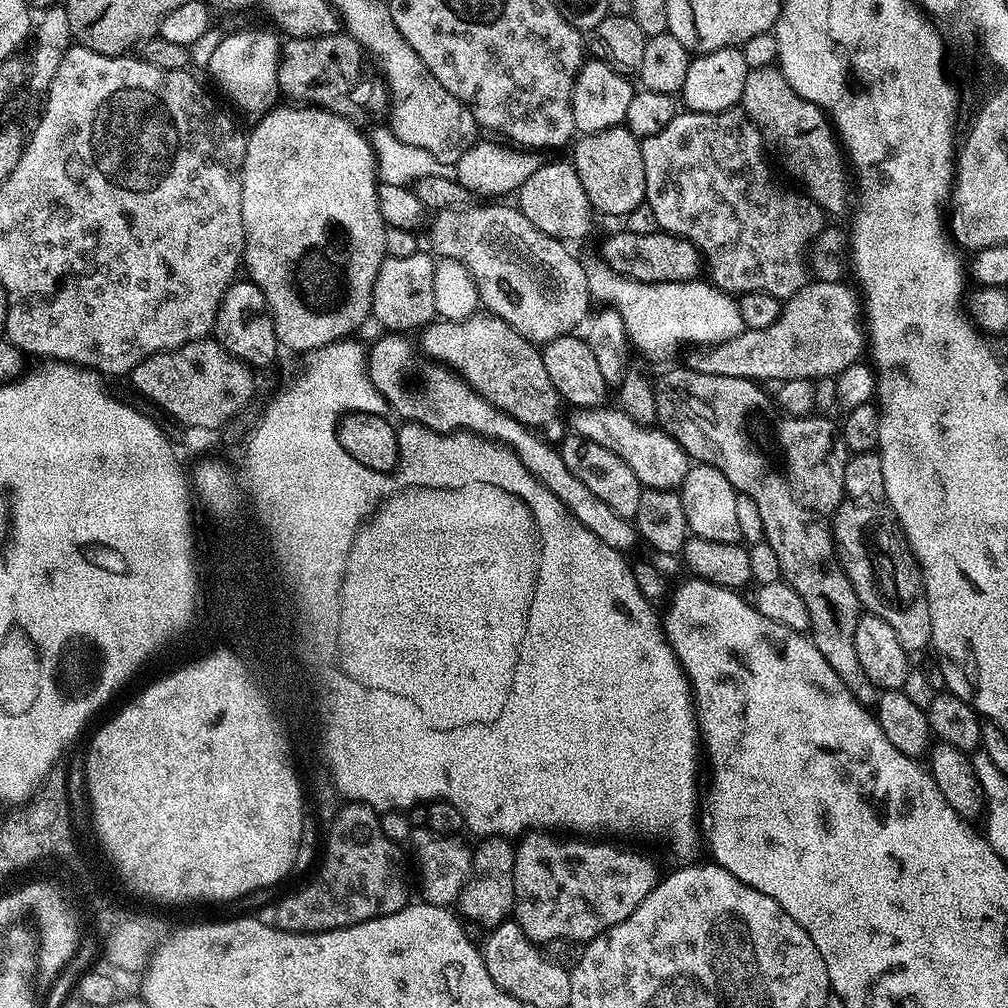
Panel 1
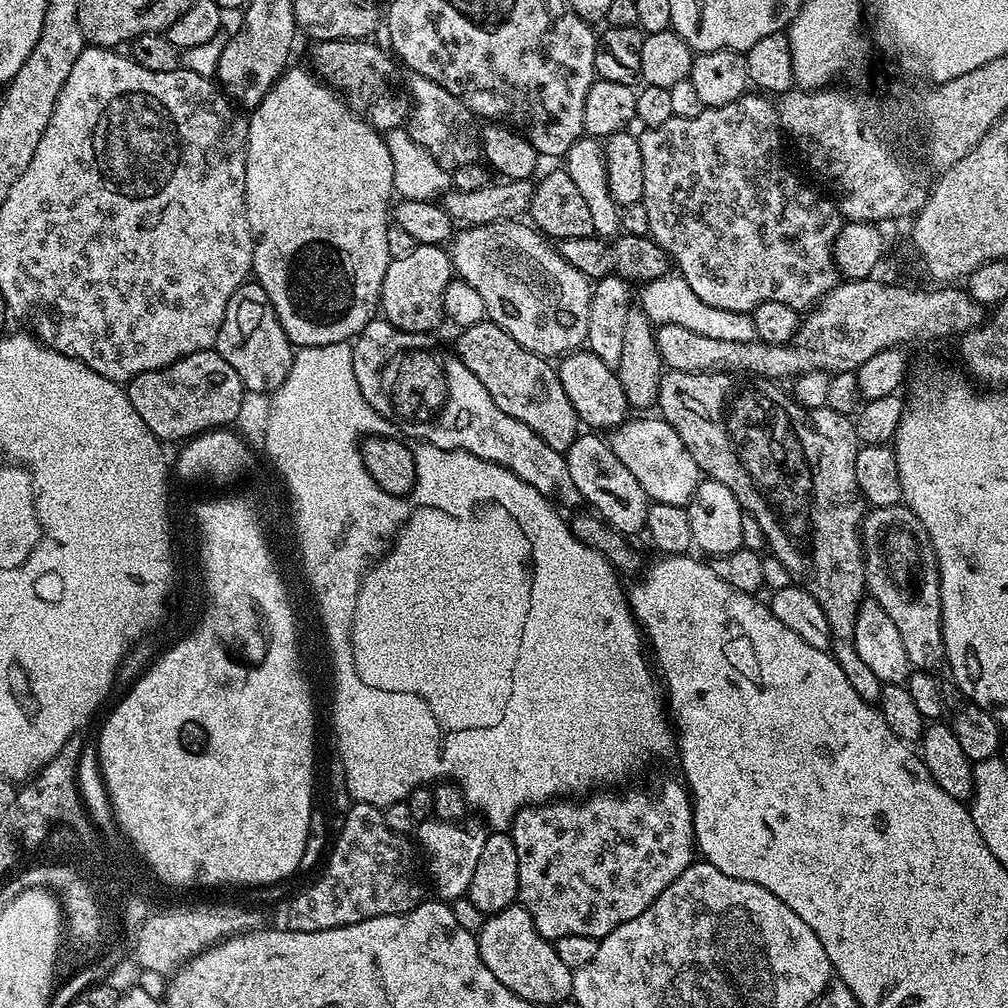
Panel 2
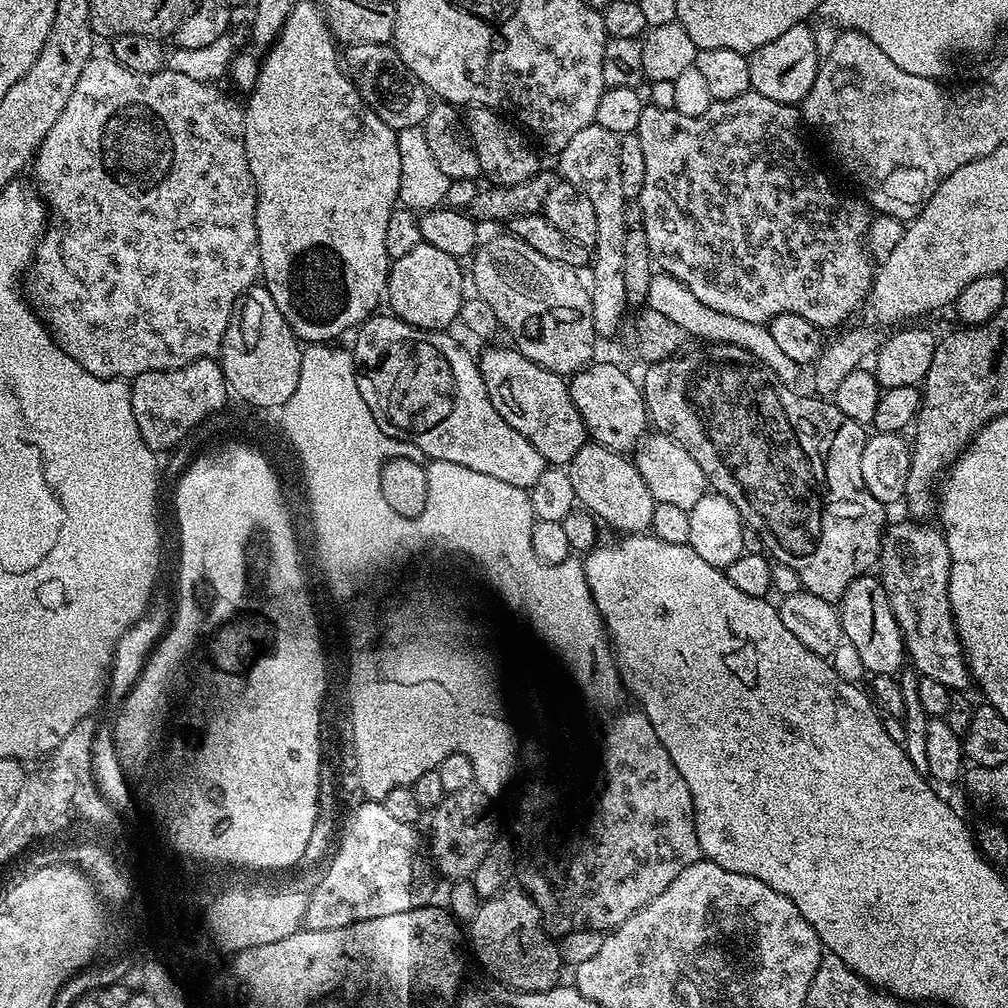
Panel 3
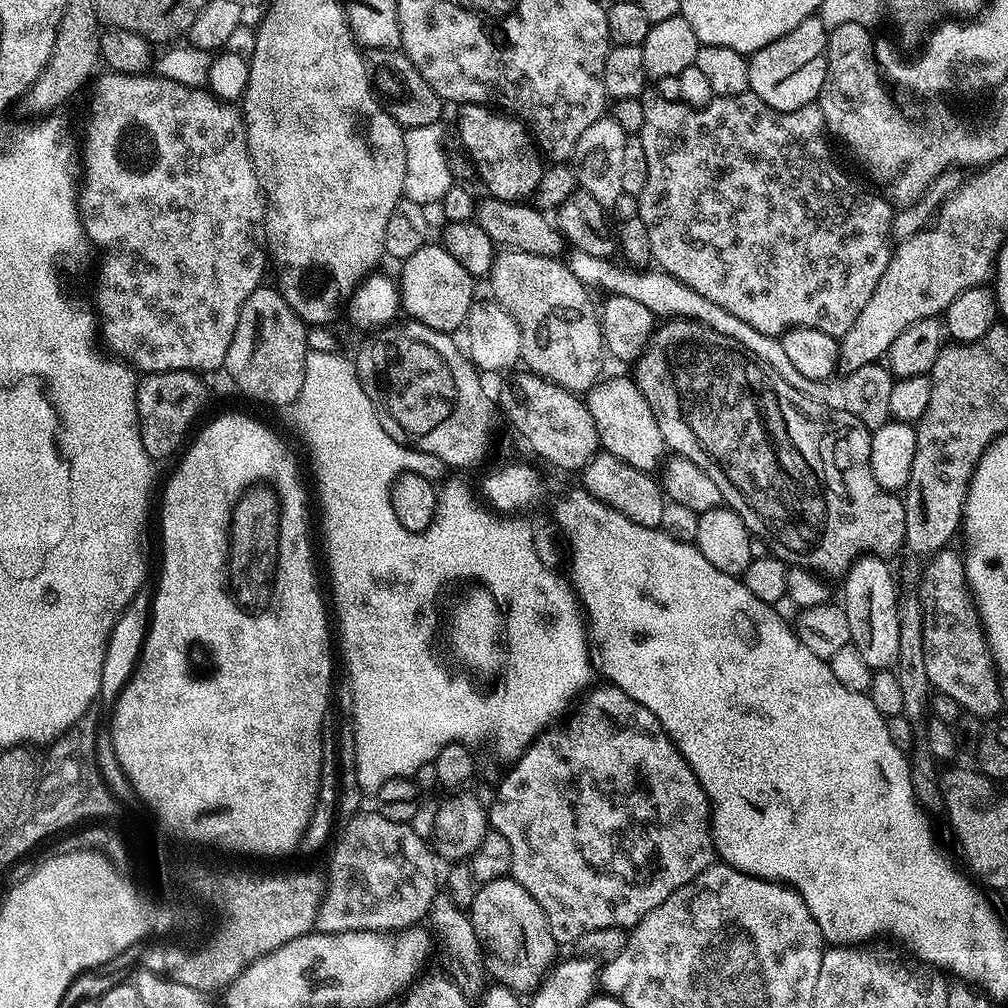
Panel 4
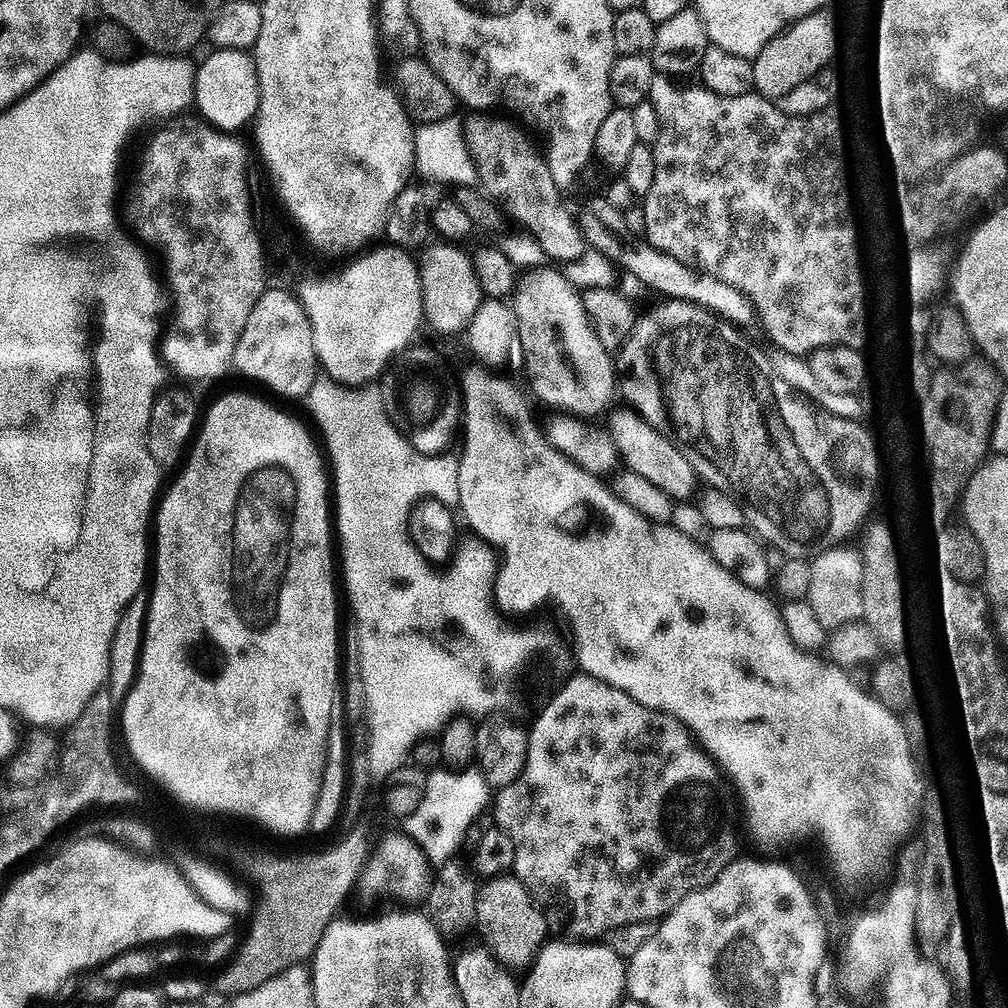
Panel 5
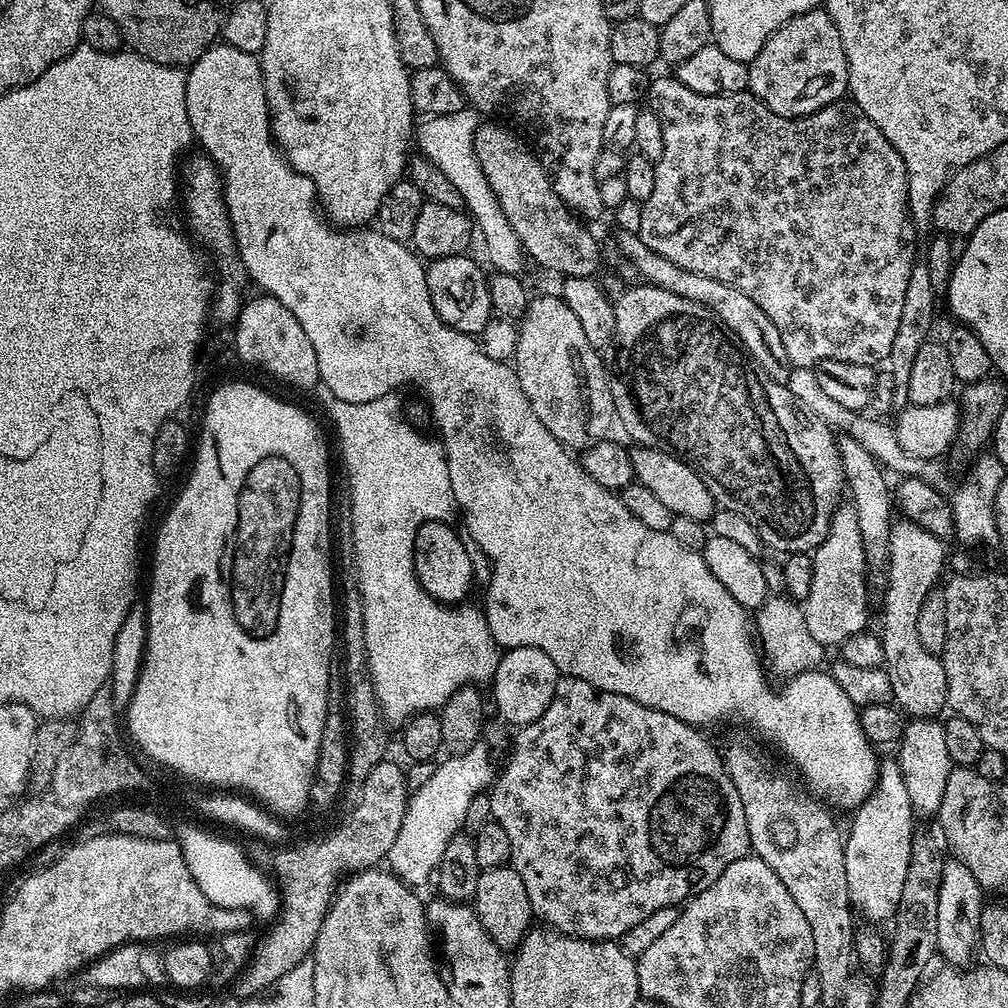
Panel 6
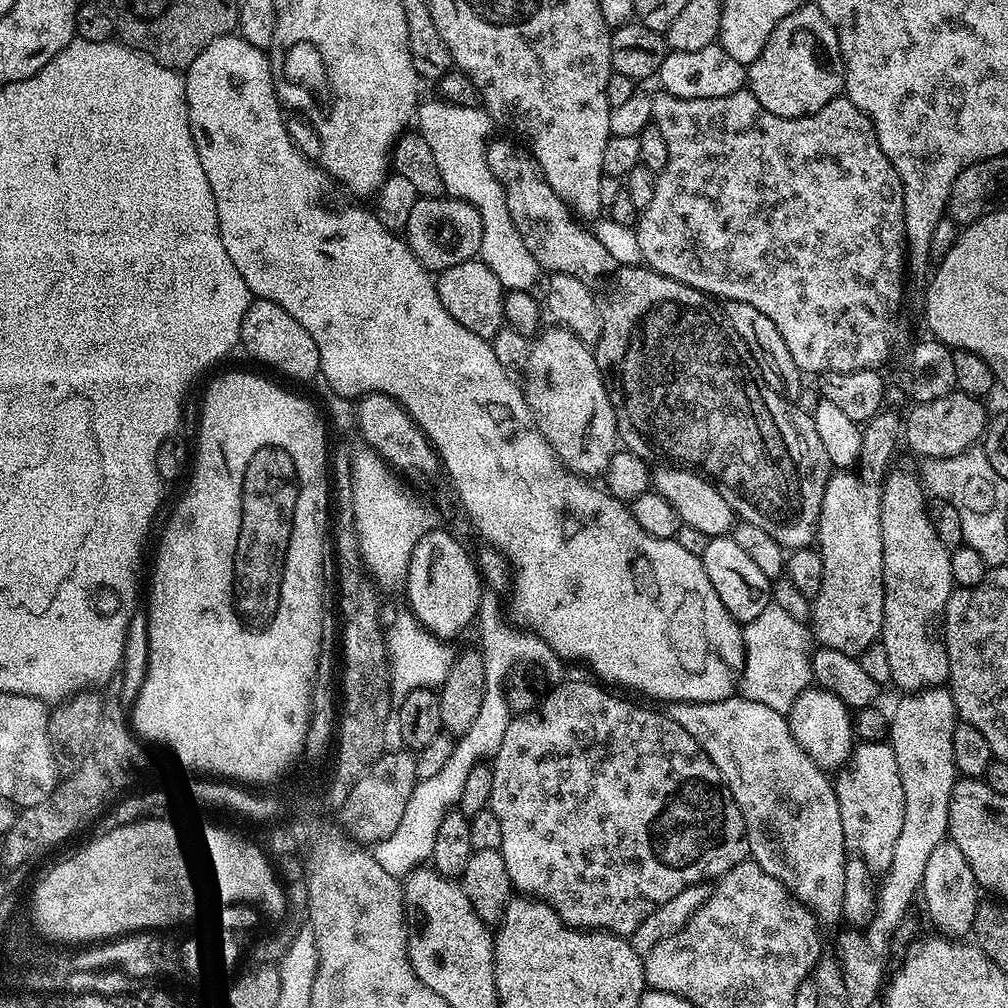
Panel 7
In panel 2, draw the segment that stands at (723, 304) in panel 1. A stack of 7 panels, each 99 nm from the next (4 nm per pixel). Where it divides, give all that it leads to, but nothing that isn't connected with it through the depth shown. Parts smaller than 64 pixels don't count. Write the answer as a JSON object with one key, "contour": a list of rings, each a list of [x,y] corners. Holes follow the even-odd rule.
{"contour":[[[669,274],[660,280],[649,280],[638,297],[638,303],[645,308],[653,325],[677,324],[683,328],[694,330],[706,338],[722,338],[726,342],[750,342],[756,339],[754,322],[747,312],[720,310],[708,306],[679,274]]]}

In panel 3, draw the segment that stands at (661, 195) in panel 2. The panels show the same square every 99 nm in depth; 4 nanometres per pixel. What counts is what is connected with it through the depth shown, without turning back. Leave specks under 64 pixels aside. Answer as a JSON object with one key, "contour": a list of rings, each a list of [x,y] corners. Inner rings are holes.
{"contour":[[[751,90],[738,94],[738,98],[730,98],[729,100],[718,100],[709,103],[709,108],[705,112],[700,112],[697,116],[691,116],[688,112],[678,112],[675,107],[670,109],[658,108],[653,106],[645,106],[642,110],[642,118],[638,122],[635,134],[638,142],[642,142],[642,155],[646,162],[646,182],[642,182],[642,190],[640,191],[638,201],[641,209],[644,211],[644,219],[642,229],[649,240],[649,249],[653,257],[657,261],[664,263],[663,271],[674,277],[678,282],[682,282],[686,286],[686,290],[690,290],[690,294],[694,294],[694,298],[698,298],[698,302],[702,302],[702,306],[710,306],[710,310],[718,310],[718,314],[731,314],[734,318],[742,318],[742,322],[754,322],[755,324],[767,325],[768,321],[773,320],[778,314],[789,312],[790,314],[798,314],[802,318],[806,318],[806,322],[815,324],[821,330],[827,328],[839,329],[844,319],[855,310],[856,307],[865,303],[866,297],[872,291],[872,277],[874,275],[874,264],[870,259],[869,253],[866,251],[862,241],[865,239],[865,232],[870,225],[870,209],[863,199],[856,198],[848,204],[848,208],[844,205],[844,200],[838,193],[832,189],[832,184],[826,177],[816,177],[816,168],[812,165],[812,160],[808,157],[808,148],[804,145],[804,140],[800,137],[800,128],[802,129],[802,112],[799,107],[791,104],[783,104],[782,102],[774,102],[774,98],[766,98],[766,94],[758,94]]]}

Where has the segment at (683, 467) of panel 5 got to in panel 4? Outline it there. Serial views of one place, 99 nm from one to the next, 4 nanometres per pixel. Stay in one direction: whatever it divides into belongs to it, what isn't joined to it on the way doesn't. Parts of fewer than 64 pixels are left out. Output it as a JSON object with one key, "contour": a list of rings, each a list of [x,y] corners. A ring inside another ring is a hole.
{"contour":[[[624,376],[601,379],[588,389],[586,403],[590,418],[594,418],[603,451],[649,474],[655,473],[655,468],[657,471],[665,463],[666,445],[662,430],[658,430],[658,422],[633,379],[628,377],[627,380]]]}

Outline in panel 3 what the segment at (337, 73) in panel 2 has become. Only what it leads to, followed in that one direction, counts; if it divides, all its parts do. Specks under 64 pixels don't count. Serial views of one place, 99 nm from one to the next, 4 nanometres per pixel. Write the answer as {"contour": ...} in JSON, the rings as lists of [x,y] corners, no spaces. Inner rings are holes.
{"contour":[[[391,43],[349,44],[343,49],[342,64],[360,97],[376,111],[382,122],[386,122],[386,126],[397,130],[419,128],[427,120],[433,106],[428,87],[408,69],[406,62],[402,62]]]}

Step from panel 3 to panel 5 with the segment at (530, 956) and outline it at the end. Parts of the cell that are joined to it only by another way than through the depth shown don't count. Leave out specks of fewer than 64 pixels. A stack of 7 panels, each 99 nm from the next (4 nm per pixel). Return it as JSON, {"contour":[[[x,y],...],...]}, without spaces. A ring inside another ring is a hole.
{"contour":[[[505,874],[485,879],[479,885],[475,927],[480,928],[480,936],[485,940],[483,943],[496,961],[509,970],[524,970],[536,959],[549,939],[550,921],[523,882],[517,880],[515,875]]]}

